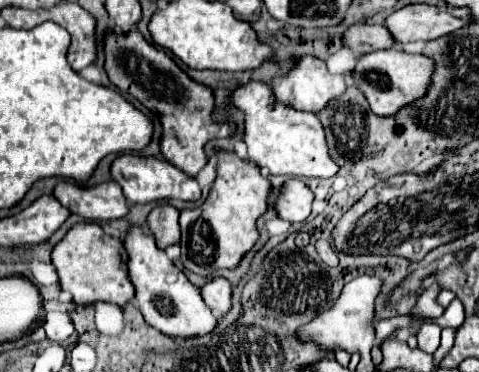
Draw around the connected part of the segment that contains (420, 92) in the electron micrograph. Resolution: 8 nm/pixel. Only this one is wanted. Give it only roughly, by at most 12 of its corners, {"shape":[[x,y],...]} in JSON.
{"shape":[[386,48],[360,56],[356,88],[378,116],[424,96],[434,60]]}

